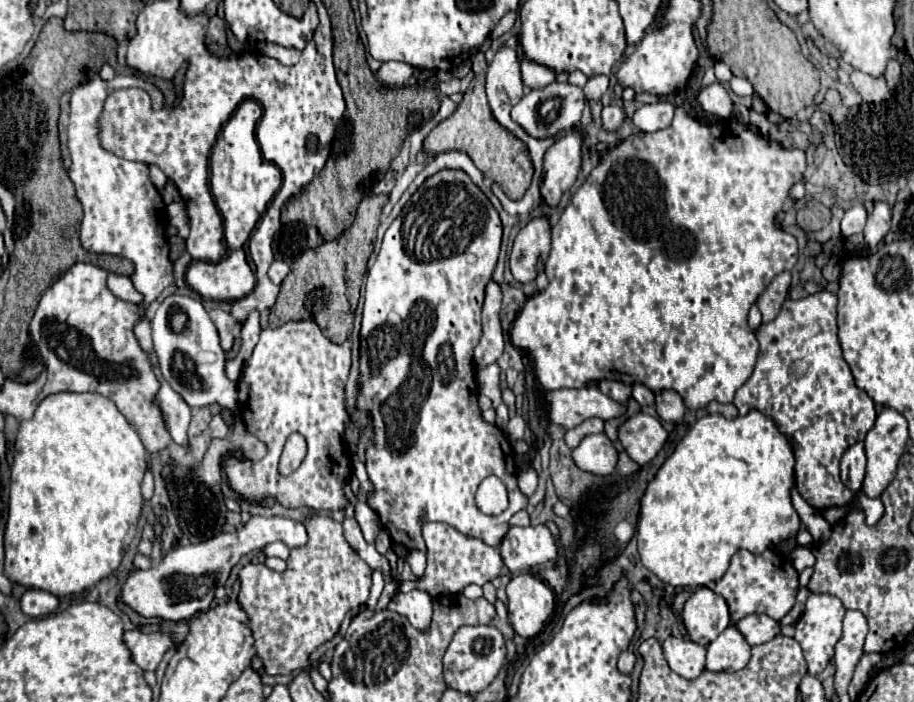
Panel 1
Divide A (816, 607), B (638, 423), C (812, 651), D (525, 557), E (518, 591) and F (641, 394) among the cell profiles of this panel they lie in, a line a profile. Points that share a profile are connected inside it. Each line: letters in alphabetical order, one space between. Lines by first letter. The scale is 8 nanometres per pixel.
A C
B
D
E
F

